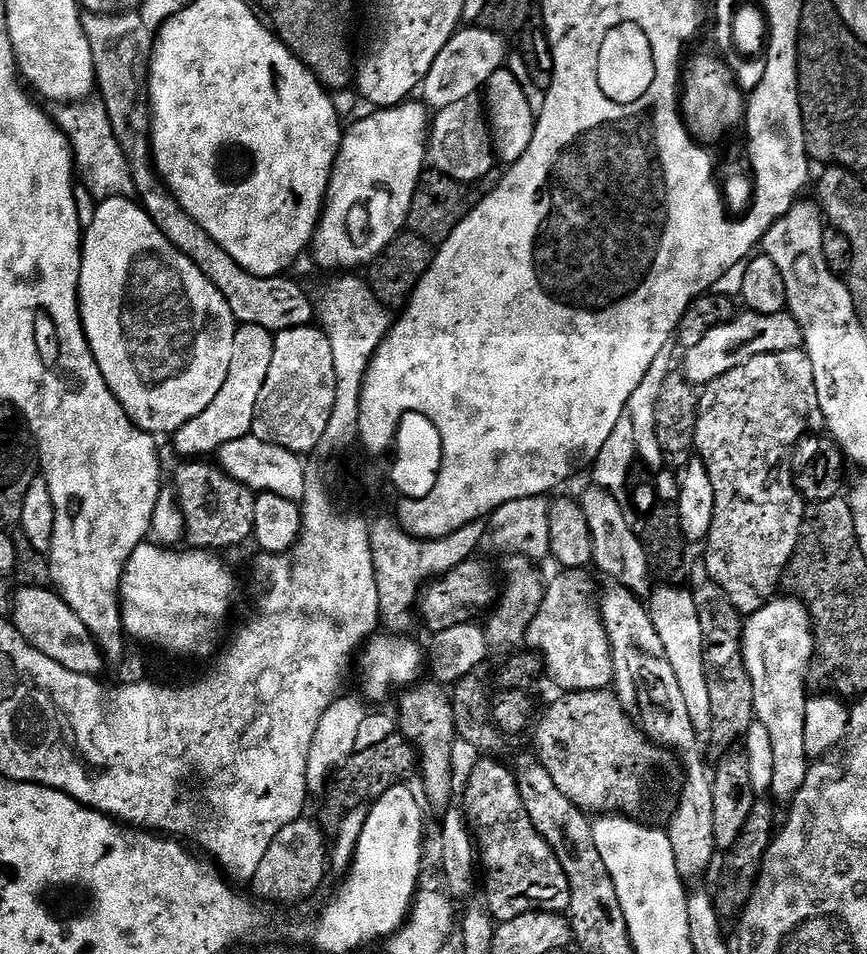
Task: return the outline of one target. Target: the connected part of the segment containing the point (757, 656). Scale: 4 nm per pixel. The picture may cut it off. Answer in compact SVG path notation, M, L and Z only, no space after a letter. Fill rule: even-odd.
M773 598L760 609L749 615L743 625L743 654L745 668L749 672L753 687L753 710L755 719L769 732L792 732L800 736L806 722L806 704L809 697L804 694L804 683L808 680L808 667L813 667L816 654L816 638L812 630L812 615L800 600Z

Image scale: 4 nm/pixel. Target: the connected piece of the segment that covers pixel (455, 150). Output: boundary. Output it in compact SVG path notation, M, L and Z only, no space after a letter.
M479 95L462 98L435 113L430 124L430 148L440 155L439 167L444 175L461 182L476 180L479 176L486 175L492 167L497 167L492 133L486 123Z

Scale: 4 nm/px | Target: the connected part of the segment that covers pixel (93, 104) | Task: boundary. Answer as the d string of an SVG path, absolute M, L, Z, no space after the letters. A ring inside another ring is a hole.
M89 98L62 104L57 108L52 117L71 143L74 172L83 191L89 197L93 196L96 202L108 200L111 196L131 197L137 191L138 180L133 165L132 168L128 165L131 164L130 158L122 154L122 146L118 146L118 138L114 138L114 126L110 126L106 106L99 99Z

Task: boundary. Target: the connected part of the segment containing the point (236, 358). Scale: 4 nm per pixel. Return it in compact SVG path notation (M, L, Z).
M240 324L235 332L234 347L230 356L230 365L226 373L223 373L222 381L218 394L215 395L214 402L210 404L198 417L184 423L177 431L172 440L178 453L184 455L184 458L200 458L202 454L217 453L219 448L228 441L237 441L238 438L246 437L253 433L256 419L256 402L258 394L269 374L270 363L273 357L273 342L275 337L273 333L268 332L264 327L257 324Z

